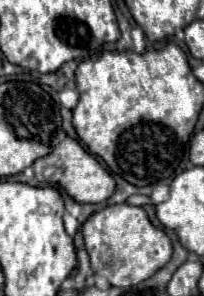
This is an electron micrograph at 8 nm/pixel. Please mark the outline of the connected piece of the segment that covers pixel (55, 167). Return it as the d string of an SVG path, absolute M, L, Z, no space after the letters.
M64 138L54 148L52 154L48 154L46 158L36 160L34 162L34 174L36 174L36 180L42 182L42 184L62 186L68 192L68 196L74 198L80 204L100 204L100 202L106 202L114 194L114 188L116 188L116 182L112 180L112 176L74 138Z

